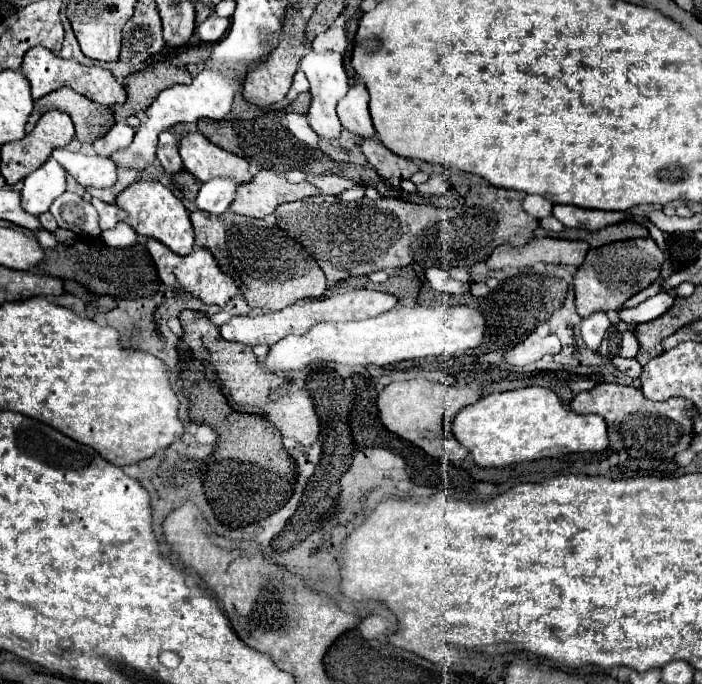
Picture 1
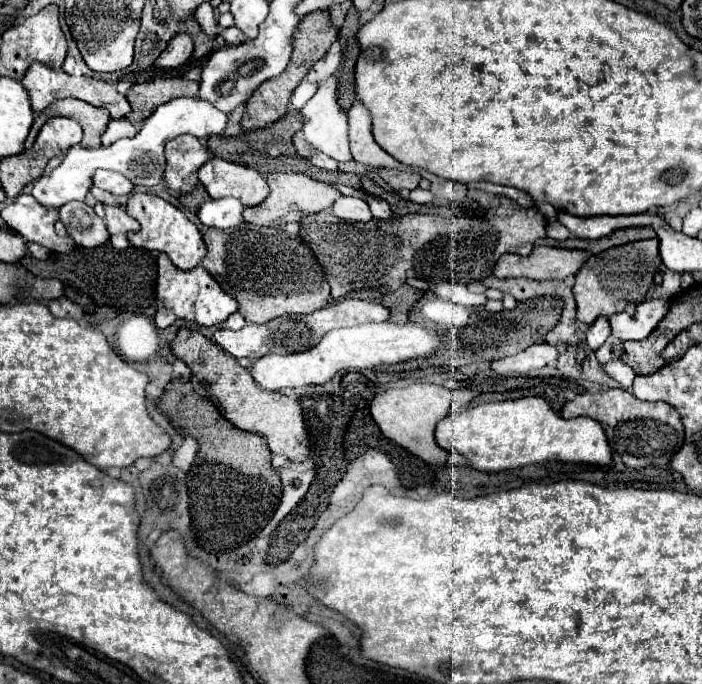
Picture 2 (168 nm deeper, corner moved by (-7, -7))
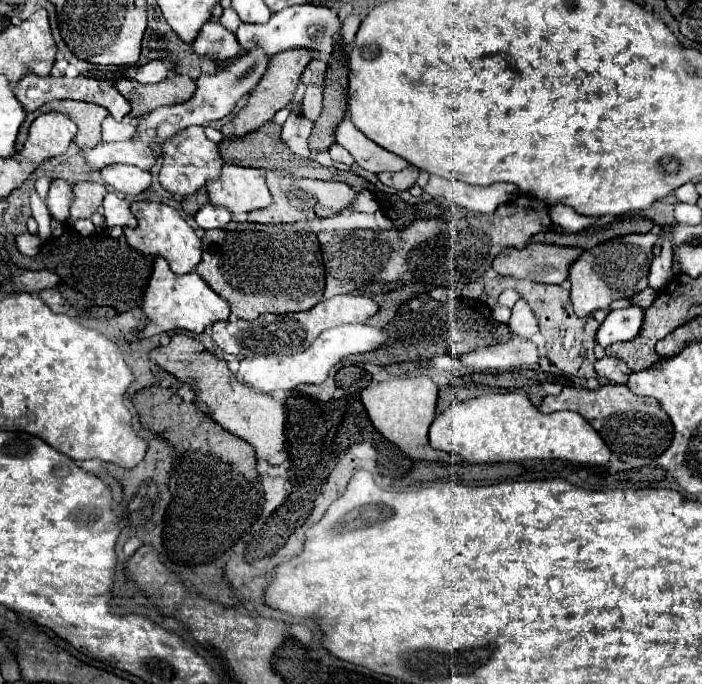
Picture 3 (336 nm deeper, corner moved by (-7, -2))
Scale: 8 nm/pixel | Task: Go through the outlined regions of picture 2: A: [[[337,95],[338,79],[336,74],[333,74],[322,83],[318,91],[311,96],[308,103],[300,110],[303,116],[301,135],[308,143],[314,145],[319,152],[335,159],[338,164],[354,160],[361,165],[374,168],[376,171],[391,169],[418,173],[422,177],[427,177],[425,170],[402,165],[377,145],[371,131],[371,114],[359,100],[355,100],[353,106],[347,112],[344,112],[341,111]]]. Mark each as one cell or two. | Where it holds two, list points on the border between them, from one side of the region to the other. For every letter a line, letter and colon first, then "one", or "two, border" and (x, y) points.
A: two, border (346, 112), (347, 135), (352, 159)

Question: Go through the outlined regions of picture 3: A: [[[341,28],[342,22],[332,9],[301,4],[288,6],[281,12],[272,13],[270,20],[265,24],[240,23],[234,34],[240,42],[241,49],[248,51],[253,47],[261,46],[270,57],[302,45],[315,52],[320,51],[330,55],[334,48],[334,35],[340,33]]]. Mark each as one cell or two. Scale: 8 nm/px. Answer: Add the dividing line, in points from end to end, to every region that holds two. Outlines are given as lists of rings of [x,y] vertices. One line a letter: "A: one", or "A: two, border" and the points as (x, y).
A: one

